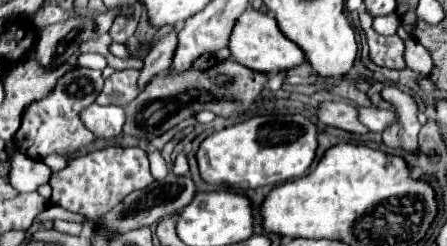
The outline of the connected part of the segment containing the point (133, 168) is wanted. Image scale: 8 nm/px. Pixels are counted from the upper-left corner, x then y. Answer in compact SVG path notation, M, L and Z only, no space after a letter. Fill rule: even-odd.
M106 146L102 150L94 150L74 158L64 170L52 174L52 204L58 204L72 212L80 212L94 220L102 218L130 192L140 190L152 182L154 178L150 174L146 150L136 146Z

